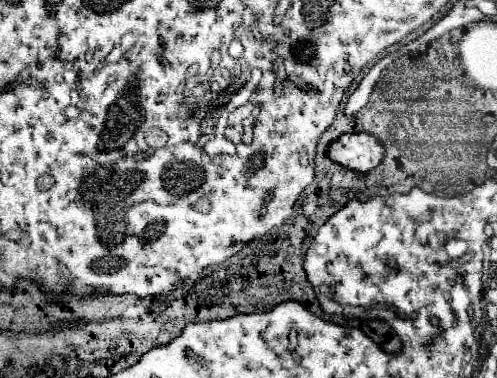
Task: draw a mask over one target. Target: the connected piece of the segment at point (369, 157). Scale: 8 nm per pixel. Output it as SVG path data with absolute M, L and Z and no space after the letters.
M344 133L338 137L330 149L328 157L348 169L368 173L378 167L386 155L386 147L372 133Z

